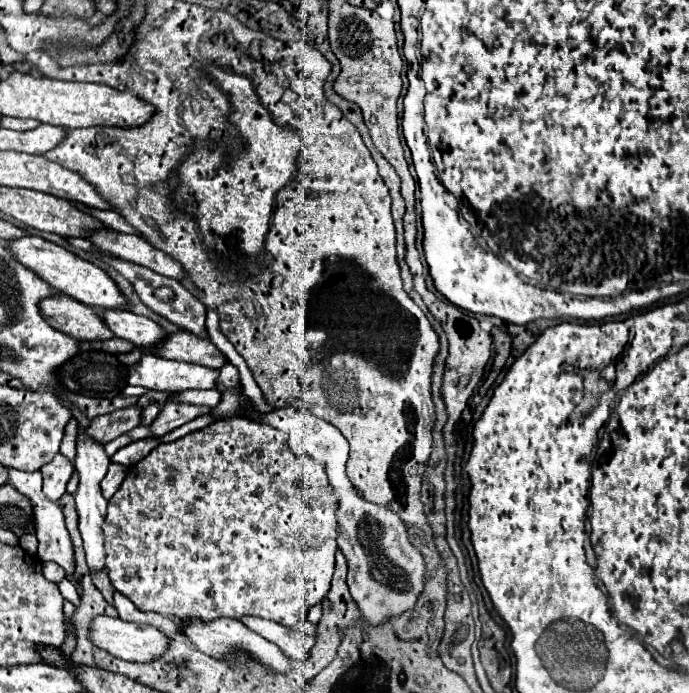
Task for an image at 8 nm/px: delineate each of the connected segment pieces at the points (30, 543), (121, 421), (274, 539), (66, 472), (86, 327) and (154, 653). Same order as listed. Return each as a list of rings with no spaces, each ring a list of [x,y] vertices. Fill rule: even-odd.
[[[24,534],[19,539],[19,545],[30,554],[37,553],[38,540],[35,534]]]
[[[128,406],[128,408],[116,410],[108,416],[94,418],[86,432],[94,440],[106,444],[106,442],[110,442],[122,434],[128,434],[132,428],[140,426],[140,420],[142,420],[142,408],[140,406]]]
[[[246,416],[216,420],[212,426],[192,432],[180,440],[160,442],[146,458],[128,468],[122,486],[108,502],[108,516],[104,520],[108,576],[114,588],[122,592],[128,600],[132,600],[138,610],[174,616],[180,624],[186,624],[192,618],[210,622],[222,616],[236,620],[240,620],[242,616],[258,616],[292,628],[294,624],[302,622],[308,608],[320,604],[330,590],[330,580],[334,574],[334,554],[338,550],[336,506],[338,502],[328,482],[324,464],[310,456],[298,456],[288,450],[288,446],[284,446],[284,434],[280,434],[276,428],[262,422],[254,422]]]
[[[56,454],[56,458],[52,458],[52,462],[42,466],[40,472],[44,480],[44,494],[56,502],[66,492],[66,484],[74,472],[74,464],[66,456]]]
[[[64,294],[42,300],[40,308],[44,318],[48,318],[56,330],[80,342],[102,342],[114,338],[112,330],[108,330],[106,322],[94,308],[80,304]]]
[[[96,616],[92,620],[90,626],[90,638],[92,642],[110,652],[112,656],[120,658],[120,660],[128,660],[128,662],[144,662],[150,664],[154,660],[158,660],[160,656],[166,654],[166,650],[170,648],[170,640],[168,636],[164,636],[158,628],[148,626],[148,624],[132,624],[132,622],[124,622],[120,618],[108,618],[108,616]]]

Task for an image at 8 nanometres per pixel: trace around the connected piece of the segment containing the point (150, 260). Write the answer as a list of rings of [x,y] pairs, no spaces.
[[[100,230],[100,232],[92,234],[90,242],[120,256],[122,260],[146,266],[146,268],[150,268],[156,274],[162,274],[166,278],[174,278],[180,282],[184,276],[184,268],[180,268],[180,262],[176,262],[174,258],[170,258],[162,250],[156,250],[144,238],[122,234],[116,230],[114,232],[112,230]]]

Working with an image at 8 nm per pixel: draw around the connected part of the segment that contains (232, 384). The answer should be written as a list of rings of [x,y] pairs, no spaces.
[[[230,362],[228,364],[224,364],[222,368],[220,368],[220,392],[224,392],[224,390],[228,390],[228,388],[236,388],[240,384],[240,376],[238,376],[238,370],[236,370],[236,366],[232,366]]]

